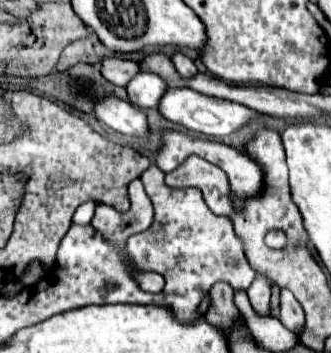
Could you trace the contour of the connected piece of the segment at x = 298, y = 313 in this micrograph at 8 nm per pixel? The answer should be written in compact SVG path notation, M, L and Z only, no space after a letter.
M288 288L280 290L280 312L278 312L278 320L294 334L300 334L300 330L304 328L304 310L298 304L298 300L294 298L294 294Z

